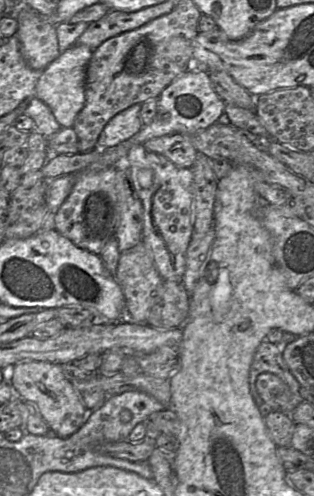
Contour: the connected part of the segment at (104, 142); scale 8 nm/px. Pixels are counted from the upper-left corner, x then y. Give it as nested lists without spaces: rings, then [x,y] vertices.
[[[136,103],[116,114],[101,132],[97,146],[114,147],[138,133],[143,127],[141,107],[141,103]]]

